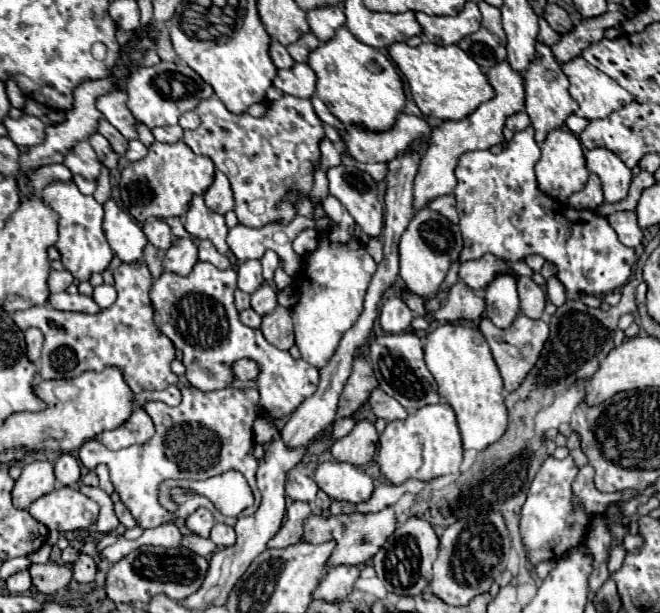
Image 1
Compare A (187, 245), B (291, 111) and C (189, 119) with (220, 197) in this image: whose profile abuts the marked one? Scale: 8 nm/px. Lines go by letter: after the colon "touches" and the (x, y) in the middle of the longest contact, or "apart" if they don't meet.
A: apart
B: touches (230, 186)
C: apart

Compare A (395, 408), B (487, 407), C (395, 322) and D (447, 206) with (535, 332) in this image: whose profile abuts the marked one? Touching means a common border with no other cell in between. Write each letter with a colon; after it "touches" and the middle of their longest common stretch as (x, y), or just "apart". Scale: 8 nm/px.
A: apart
B: touches (493, 357)
C: apart
D: apart

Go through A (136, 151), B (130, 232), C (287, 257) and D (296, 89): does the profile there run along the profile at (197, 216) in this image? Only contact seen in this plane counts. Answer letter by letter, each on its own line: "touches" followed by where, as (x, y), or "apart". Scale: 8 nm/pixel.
A: apart
B: apart
C: touches (227, 241)
D: apart

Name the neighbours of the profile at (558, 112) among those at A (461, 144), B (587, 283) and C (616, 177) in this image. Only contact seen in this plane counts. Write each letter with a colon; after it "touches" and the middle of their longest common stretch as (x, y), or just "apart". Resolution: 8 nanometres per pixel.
A: touches (524, 90)
B: touches (534, 135)
C: apart

